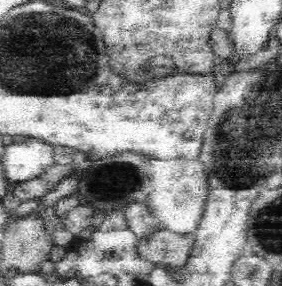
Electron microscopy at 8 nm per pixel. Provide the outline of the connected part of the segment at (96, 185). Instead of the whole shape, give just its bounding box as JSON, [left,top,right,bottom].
[74,152,208,235]

